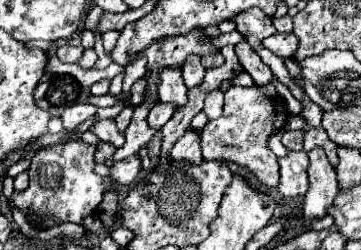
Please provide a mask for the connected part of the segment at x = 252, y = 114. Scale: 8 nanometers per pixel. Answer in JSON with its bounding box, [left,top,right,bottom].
[201,85,287,187]

